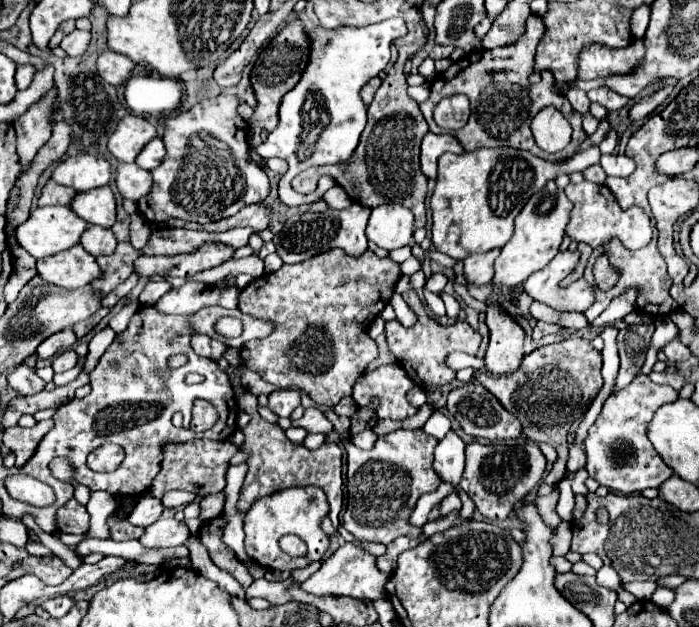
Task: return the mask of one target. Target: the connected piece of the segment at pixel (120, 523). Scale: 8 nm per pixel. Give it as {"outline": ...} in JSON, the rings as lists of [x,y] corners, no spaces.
{"outline":[[[110,518],[110,534],[112,540],[128,540],[128,538],[140,538],[142,536],[142,528],[132,526],[128,520],[112,520]]]}

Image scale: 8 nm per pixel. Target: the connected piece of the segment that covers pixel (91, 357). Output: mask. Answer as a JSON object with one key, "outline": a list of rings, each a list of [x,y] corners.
{"outline":[[[106,326],[104,330],[100,330],[100,332],[96,332],[94,334],[94,338],[90,340],[90,344],[88,344],[88,356],[86,356],[86,366],[84,366],[84,370],[86,372],[92,372],[92,368],[98,364],[98,360],[100,360],[100,356],[106,352],[106,348],[112,344],[112,340],[116,337],[116,333],[110,326]]]}

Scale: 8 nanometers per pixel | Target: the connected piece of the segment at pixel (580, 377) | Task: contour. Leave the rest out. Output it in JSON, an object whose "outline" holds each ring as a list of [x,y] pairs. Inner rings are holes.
{"outline":[[[570,338],[530,352],[524,356],[520,368],[510,376],[476,376],[476,380],[522,422],[522,430],[530,440],[546,442],[556,448],[558,458],[544,478],[544,484],[556,484],[564,478],[568,460],[568,432],[572,424],[586,414],[586,408],[600,392],[604,384],[601,368],[602,354],[594,350],[588,340]]]}

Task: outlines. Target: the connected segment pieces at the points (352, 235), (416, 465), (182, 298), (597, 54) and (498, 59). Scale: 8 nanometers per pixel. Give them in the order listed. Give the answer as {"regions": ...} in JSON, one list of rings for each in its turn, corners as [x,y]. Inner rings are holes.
{"regions":[[[[354,202],[346,210],[326,210],[326,212],[304,212],[304,214],[294,214],[284,228],[274,236],[276,252],[284,260],[284,264],[296,264],[302,260],[308,260],[316,254],[322,254],[330,248],[342,248],[350,256],[360,256],[368,248],[368,238],[366,238],[366,224],[370,218],[370,208]]],[[[422,428],[396,430],[392,434],[386,434],[386,436],[378,438],[378,442],[372,450],[360,450],[352,442],[344,442],[346,452],[348,452],[348,506],[344,512],[344,528],[354,538],[358,538],[360,542],[388,544],[398,536],[410,536],[412,540],[416,540],[420,536],[422,530],[410,526],[408,518],[416,506],[416,500],[426,492],[434,492],[440,484],[440,476],[432,468],[436,444],[438,444],[438,440],[430,434],[426,434]]],[[[186,282],[180,288],[172,288],[166,296],[162,296],[154,308],[162,314],[190,314],[198,312],[206,306],[224,306],[236,308],[238,306],[238,288],[224,286],[222,282],[216,284],[202,284],[202,282]]],[[[632,42],[626,48],[604,48],[600,44],[588,46],[580,54],[580,70],[578,78],[606,78],[606,76],[626,76],[634,72],[636,64],[644,56],[646,48],[642,42]],[[598,58],[598,60],[596,60]]],[[[530,16],[526,22],[526,32],[516,44],[494,48],[494,50],[472,52],[460,58],[458,62],[454,62],[446,72],[438,74],[434,82],[430,84],[430,96],[420,104],[420,110],[424,114],[424,120],[430,126],[430,132],[452,134],[464,146],[466,152],[472,152],[478,148],[516,148],[516,150],[528,150],[530,154],[544,158],[548,162],[560,162],[566,156],[572,156],[576,148],[580,146],[580,142],[586,140],[586,134],[582,130],[582,114],[570,106],[564,94],[556,94],[552,72],[542,72],[542,80],[538,84],[528,82],[528,76],[534,72],[534,52],[536,52],[538,40],[542,40],[542,32],[546,32],[542,18]],[[450,94],[466,94],[472,104],[472,116],[466,122],[466,126],[460,130],[444,130],[432,118],[434,106],[444,96],[450,96]],[[544,106],[554,106],[556,110],[560,110],[564,118],[570,122],[570,126],[574,128],[572,142],[562,152],[556,152],[556,154],[548,154],[542,148],[538,148],[530,132],[532,118]]]]}

